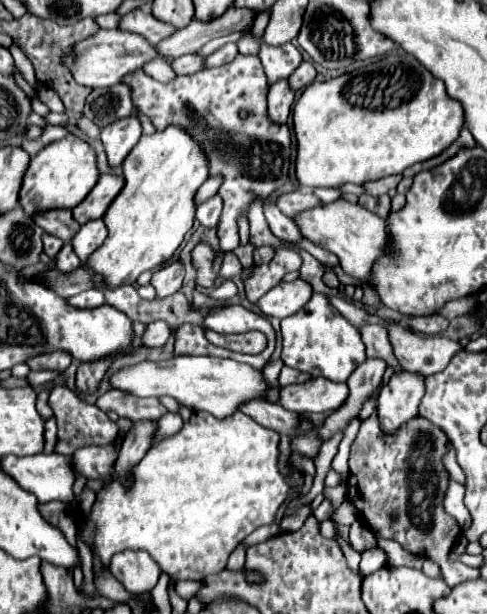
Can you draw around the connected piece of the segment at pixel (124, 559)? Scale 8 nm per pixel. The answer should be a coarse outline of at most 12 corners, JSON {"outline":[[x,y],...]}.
{"outline":[[146,551],[116,553],[108,569],[130,593],[160,575]]}

